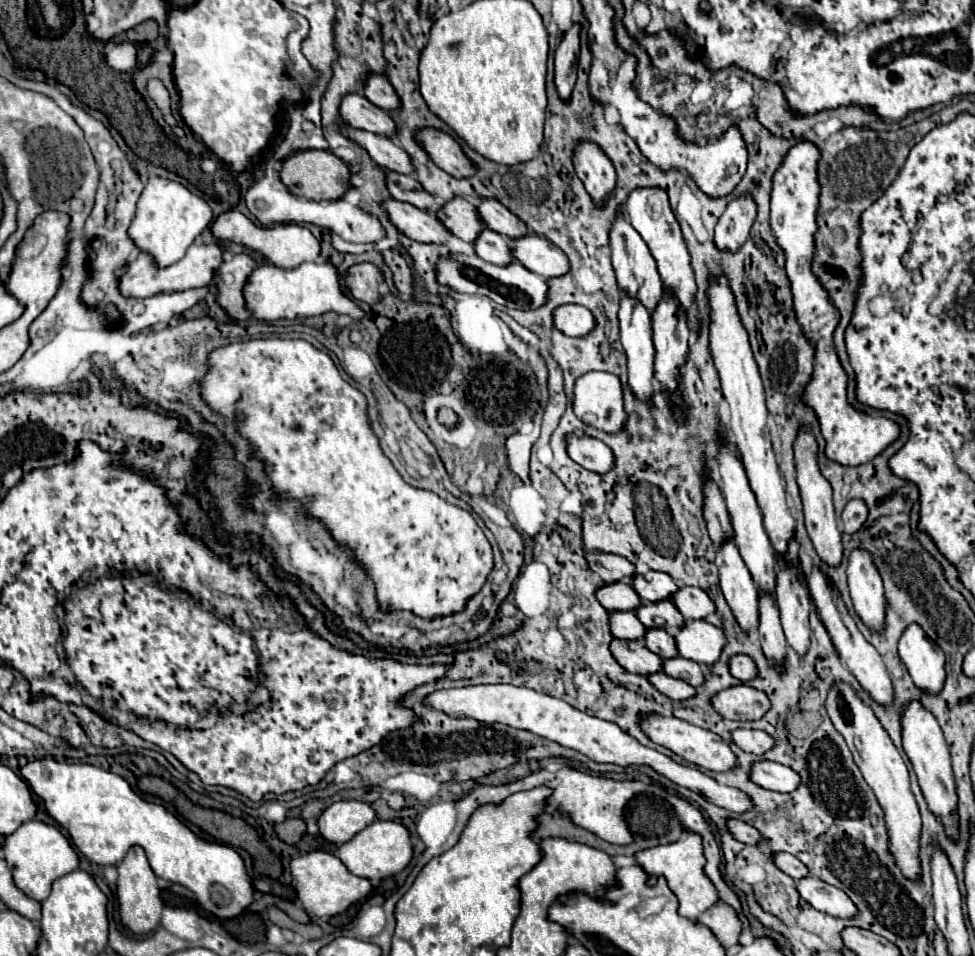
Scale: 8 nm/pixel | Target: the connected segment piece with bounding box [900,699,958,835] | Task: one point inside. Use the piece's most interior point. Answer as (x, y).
(922, 739)

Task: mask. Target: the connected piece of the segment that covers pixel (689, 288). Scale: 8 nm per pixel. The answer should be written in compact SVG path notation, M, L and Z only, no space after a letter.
M638 187L630 191L628 201L626 201L626 211L630 217L632 227L642 235L642 239L648 243L652 257L658 263L658 273L662 277L662 283L668 291L672 291L682 307L692 305L692 295L696 293L696 283L694 283L694 271L690 267L690 255L680 231L680 225L670 209L668 203L668 193L660 187Z

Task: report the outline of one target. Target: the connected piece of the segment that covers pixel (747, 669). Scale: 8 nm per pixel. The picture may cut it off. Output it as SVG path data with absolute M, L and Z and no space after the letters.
M734 655L730 659L730 673L744 683L744 681L750 681L750 679L754 679L758 675L758 667L756 667L752 657L748 657L748 655Z

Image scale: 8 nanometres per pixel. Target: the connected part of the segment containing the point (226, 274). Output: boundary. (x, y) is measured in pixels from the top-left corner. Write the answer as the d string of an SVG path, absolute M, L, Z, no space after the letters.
M234 255L228 261L224 261L216 271L218 303L236 321L246 321L252 315L246 307L244 287L254 267L256 267L256 261L250 255Z

